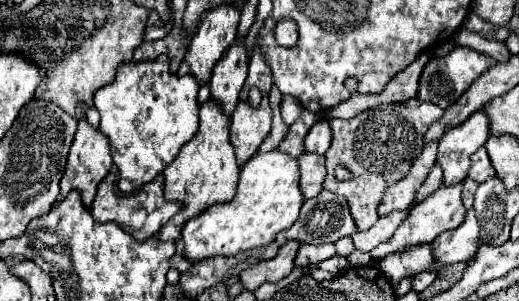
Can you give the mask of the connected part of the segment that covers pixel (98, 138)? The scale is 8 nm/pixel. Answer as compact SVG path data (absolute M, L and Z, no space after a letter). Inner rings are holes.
M80 119L76 135L74 135L74 143L68 153L68 163L66 163L64 175L60 179L60 199L58 201L62 201L70 191L78 191L82 195L84 207L90 207L90 203L96 195L96 187L108 175L110 167L112 167L112 155L110 155L108 139L98 129L92 129L86 119Z

